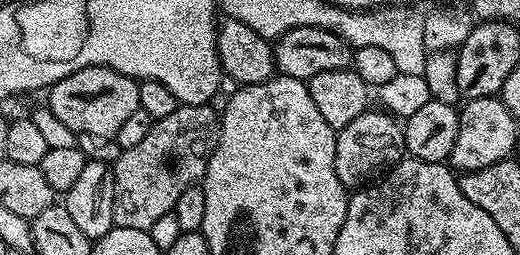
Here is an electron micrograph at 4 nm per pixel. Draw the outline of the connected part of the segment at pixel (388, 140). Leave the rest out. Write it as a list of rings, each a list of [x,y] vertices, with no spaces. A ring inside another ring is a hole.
[[[366,111],[359,115],[359,119],[351,119],[347,127],[336,130],[335,175],[339,183],[343,183],[350,191],[370,184],[375,175],[380,174],[386,167],[396,165],[405,153],[404,128],[390,114],[384,111],[373,112]]]

